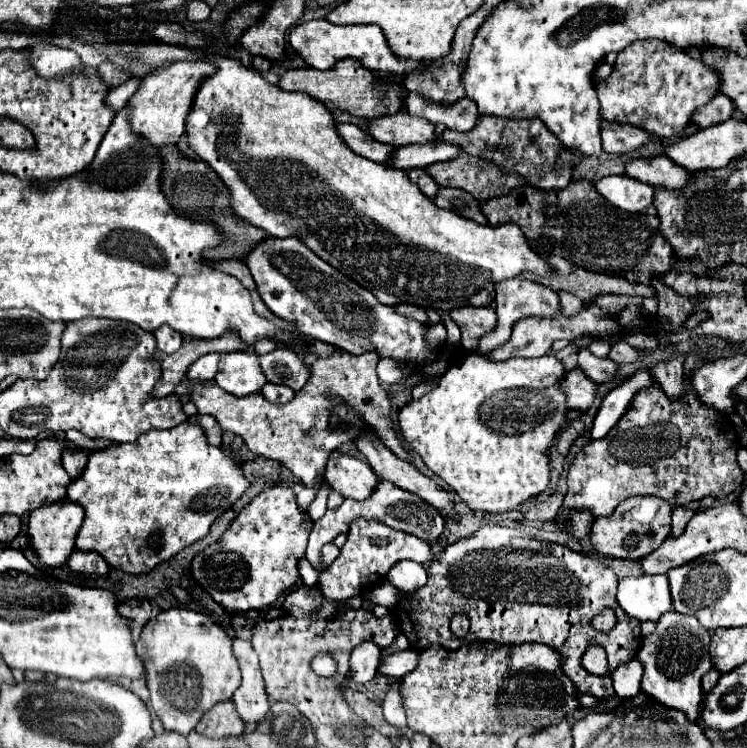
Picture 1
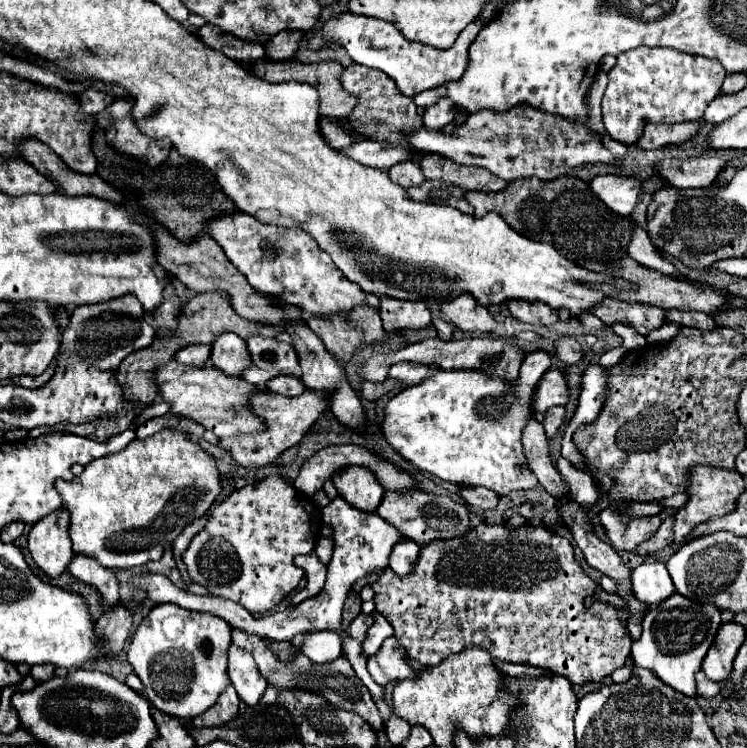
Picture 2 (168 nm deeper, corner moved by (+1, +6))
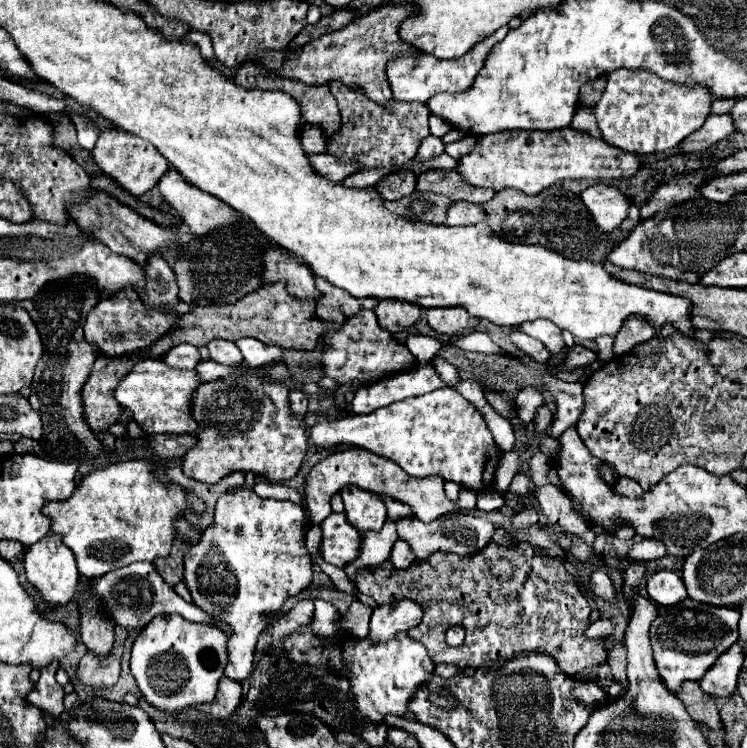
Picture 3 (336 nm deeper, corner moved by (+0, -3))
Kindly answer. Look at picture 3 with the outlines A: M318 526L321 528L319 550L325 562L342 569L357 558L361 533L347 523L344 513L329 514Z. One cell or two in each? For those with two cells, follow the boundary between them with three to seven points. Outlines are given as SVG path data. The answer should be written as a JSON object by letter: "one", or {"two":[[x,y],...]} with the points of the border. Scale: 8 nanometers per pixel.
{"A":"one"}

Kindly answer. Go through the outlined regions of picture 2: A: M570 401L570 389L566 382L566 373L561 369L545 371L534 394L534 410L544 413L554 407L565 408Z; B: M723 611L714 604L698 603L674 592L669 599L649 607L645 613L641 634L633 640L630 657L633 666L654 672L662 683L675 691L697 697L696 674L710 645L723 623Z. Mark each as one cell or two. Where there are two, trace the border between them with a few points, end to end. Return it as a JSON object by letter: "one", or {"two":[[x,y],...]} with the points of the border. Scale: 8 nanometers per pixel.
{"A":"one","B":"one"}

